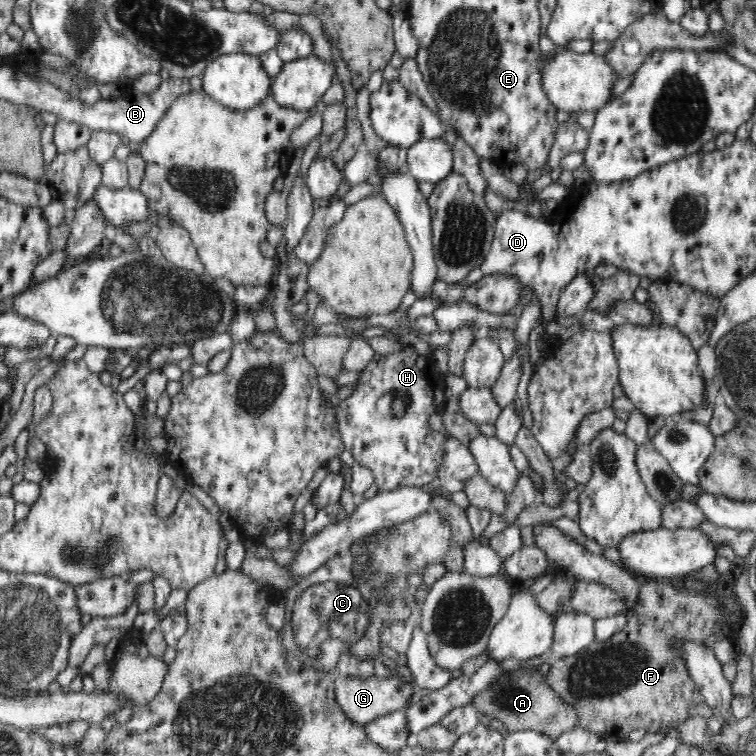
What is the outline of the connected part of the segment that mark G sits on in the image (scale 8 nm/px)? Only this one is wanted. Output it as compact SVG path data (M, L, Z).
M373 674L370 678L347 678L339 675L333 687L335 702L352 722L362 726L395 710L406 708L406 702L416 689L411 684L405 686L401 677L381 678L379 680Z

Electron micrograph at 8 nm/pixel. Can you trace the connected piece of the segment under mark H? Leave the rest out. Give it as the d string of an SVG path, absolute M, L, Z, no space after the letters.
M404 348L404 350L400 350L398 354L388 354L388 356L376 354L376 356L371 358L371 362L363 370L364 372L360 373L360 378L356 380L356 392L354 392L350 398L340 401L335 409L336 419L338 419L337 429L343 443L345 444L345 449L352 452L356 463L370 468L370 471L374 476L375 483L378 485L379 492L391 491L398 489L399 487L422 487L425 484L432 483L436 480L436 470L440 470L438 469L438 466L442 464L442 443L445 441L445 438L448 437L444 432L434 432L428 424L430 414L432 414L438 406L444 406L445 378L438 378L438 376L440 376L440 372L438 370L438 366L436 366L436 360L432 352L431 354L424 354L424 356L420 354L420 356L418 356L418 354L414 354L414 348Z

